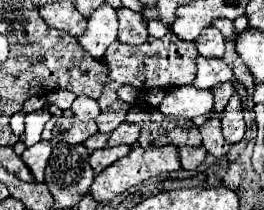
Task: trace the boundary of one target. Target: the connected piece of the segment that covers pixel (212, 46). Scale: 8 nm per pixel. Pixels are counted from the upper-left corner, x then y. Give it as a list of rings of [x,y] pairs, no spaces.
[[[214,26],[204,28],[204,32],[200,32],[200,36],[196,38],[196,50],[200,56],[206,56],[206,58],[222,58],[224,56],[224,38],[222,38],[220,30],[216,30]]]

